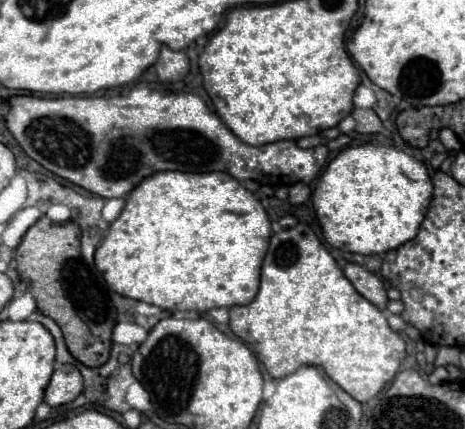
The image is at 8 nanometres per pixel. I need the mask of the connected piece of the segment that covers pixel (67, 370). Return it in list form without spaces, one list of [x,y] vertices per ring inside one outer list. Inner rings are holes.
[[[60,364],[50,378],[44,402],[48,406],[62,406],[66,402],[72,402],[82,390],[82,374],[78,368],[74,364]]]

